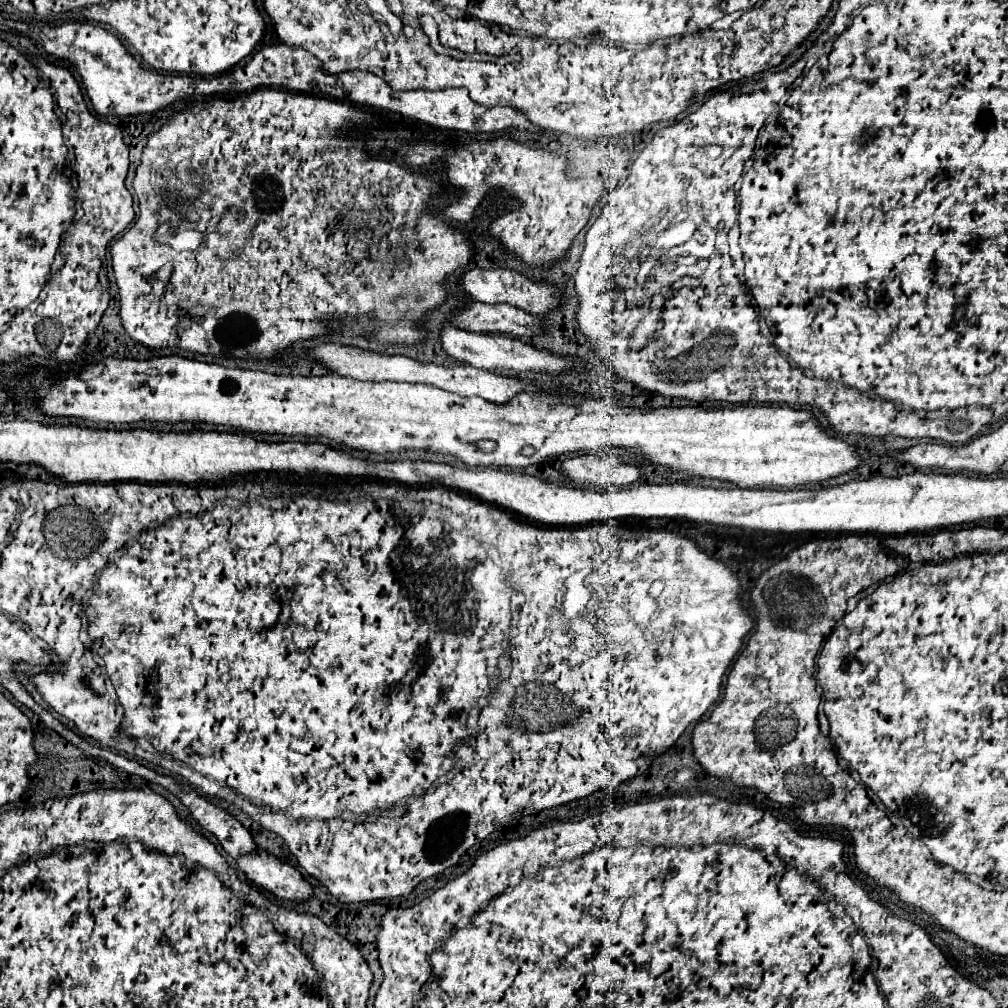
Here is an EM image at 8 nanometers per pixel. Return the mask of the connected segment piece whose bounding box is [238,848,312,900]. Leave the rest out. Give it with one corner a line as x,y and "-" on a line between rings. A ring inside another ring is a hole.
258,848
256,852
240,854
238,866
252,882
282,900
308,900
312,896
312,886
300,876
300,872
290,864
280,862
266,850

